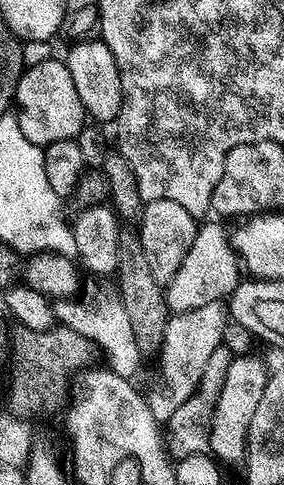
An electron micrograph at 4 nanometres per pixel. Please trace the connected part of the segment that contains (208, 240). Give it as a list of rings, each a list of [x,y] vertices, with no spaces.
[[[200,223],[193,238],[193,246],[189,246],[189,254],[185,254],[185,262],[181,262],[177,274],[173,274],[173,278],[165,285],[168,309],[172,313],[179,313],[195,310],[199,306],[206,306],[215,301],[222,301],[231,295],[234,288],[240,287],[239,272],[241,273],[241,264],[231,247],[228,229],[223,229],[219,224]]]

